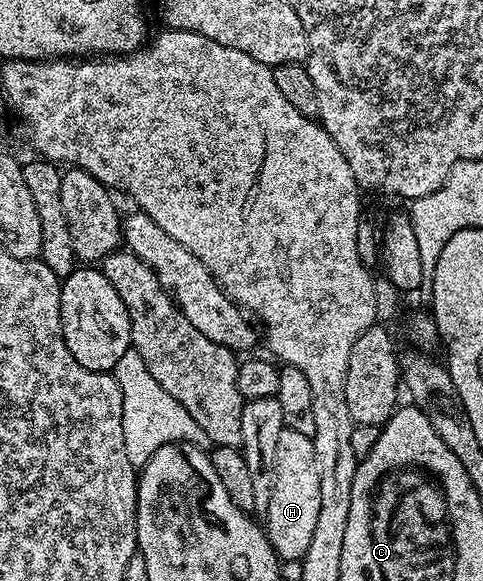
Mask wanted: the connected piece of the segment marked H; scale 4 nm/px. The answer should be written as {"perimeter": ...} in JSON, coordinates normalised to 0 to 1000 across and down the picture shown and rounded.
{"perimeter":[[[590,735],[573,754],[565,845],[557,852],[557,873],[549,885],[549,916],[580,967],[625,967],[631,948],[640,948],[640,935],[648,929],[648,912],[660,881],[665,811],[656,811],[656,776],[646,747]]]}

